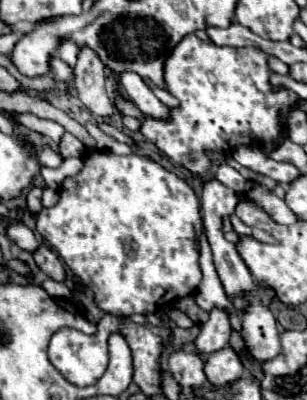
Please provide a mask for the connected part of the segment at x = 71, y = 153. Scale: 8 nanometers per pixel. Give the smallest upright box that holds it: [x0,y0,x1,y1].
[60,133,86,159]

